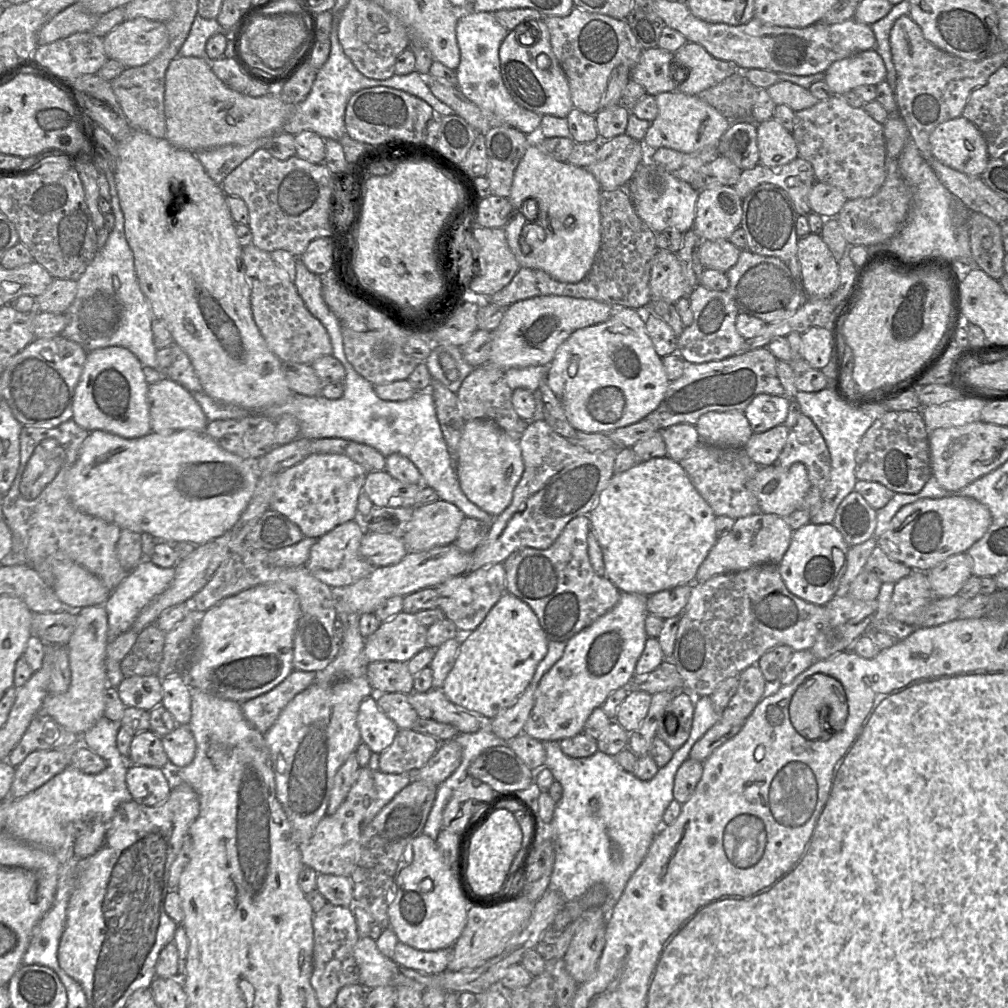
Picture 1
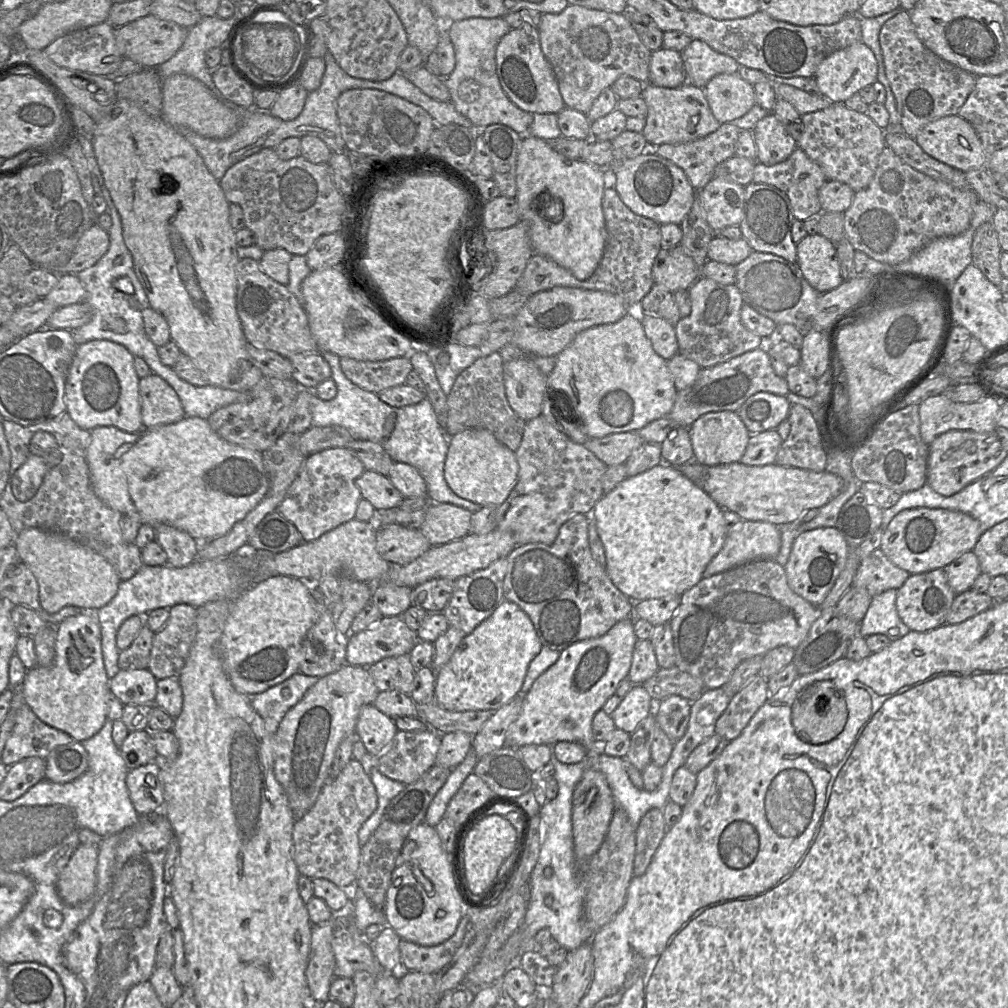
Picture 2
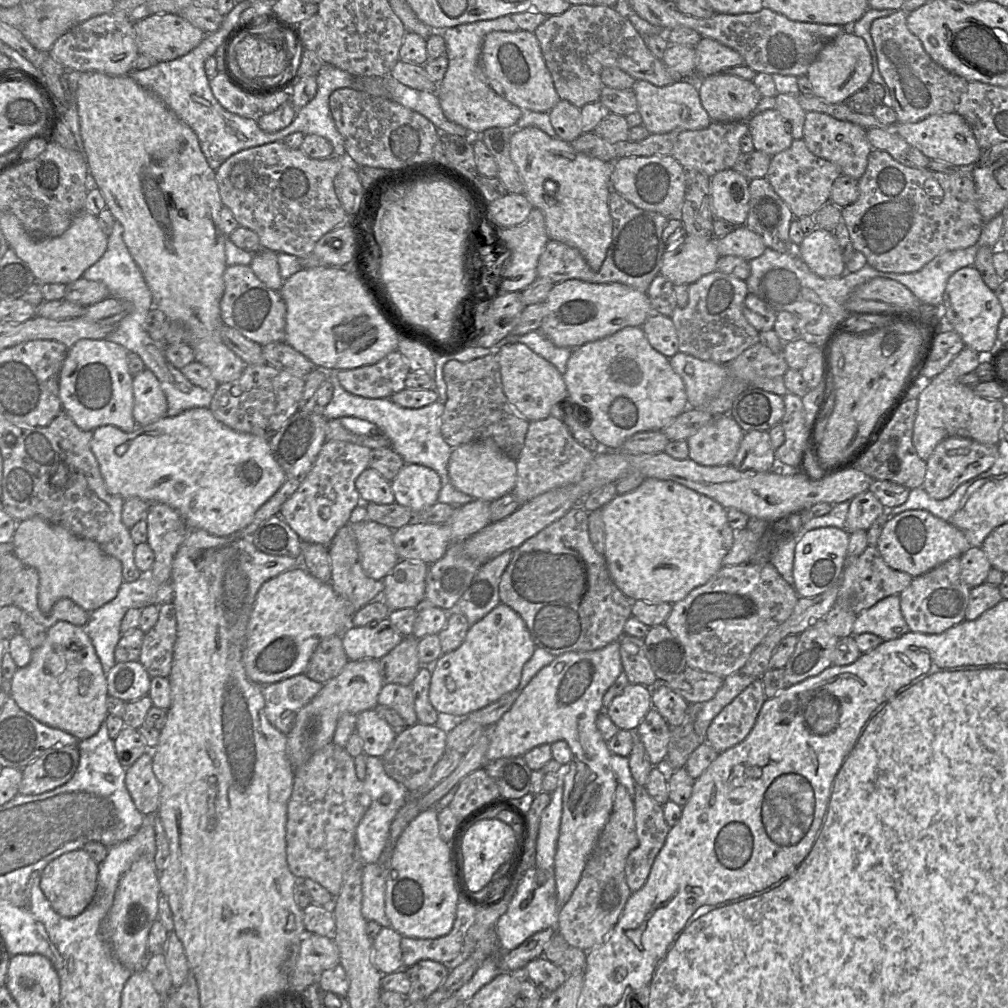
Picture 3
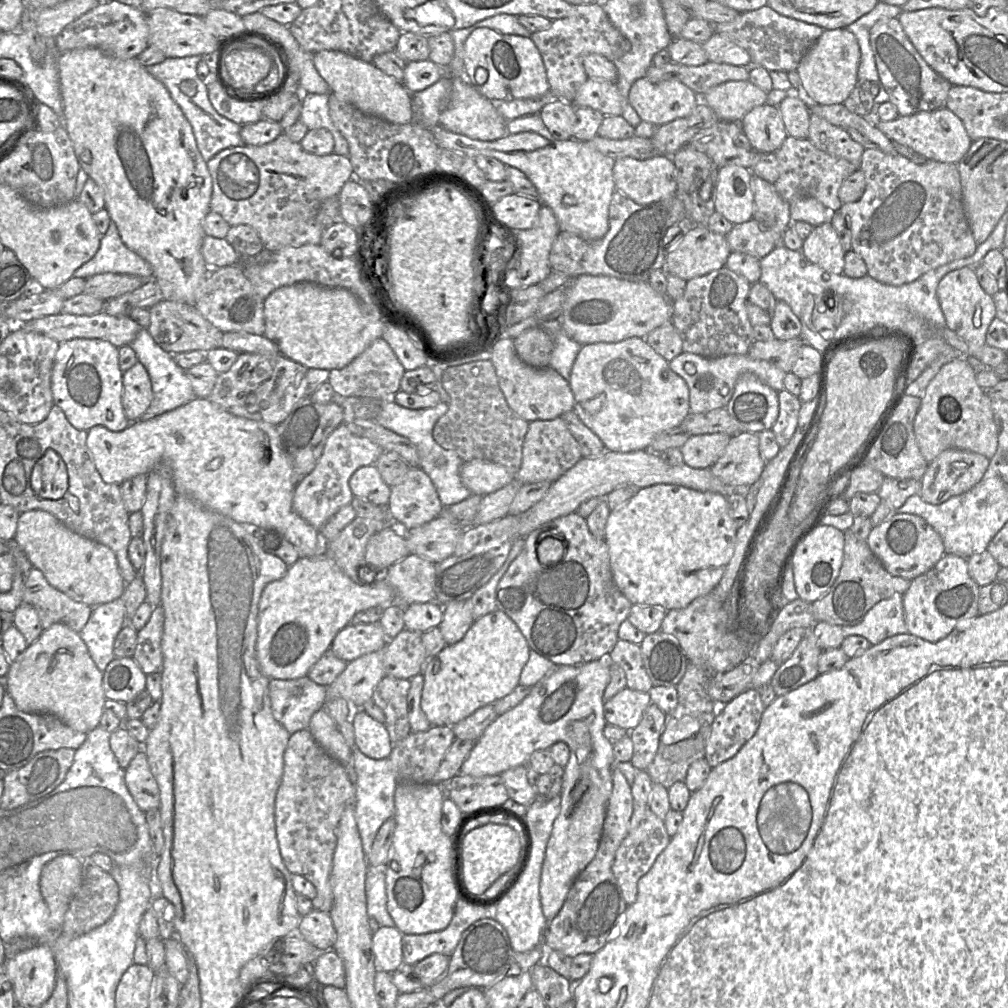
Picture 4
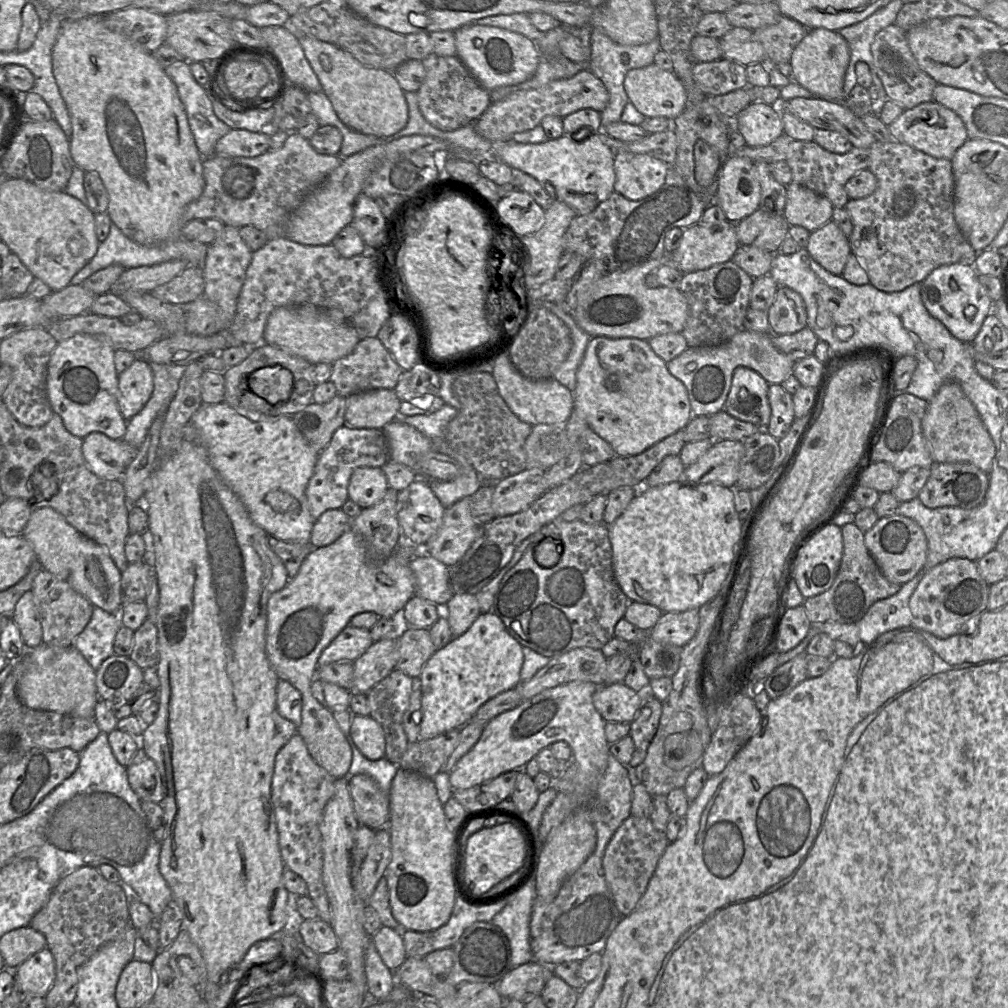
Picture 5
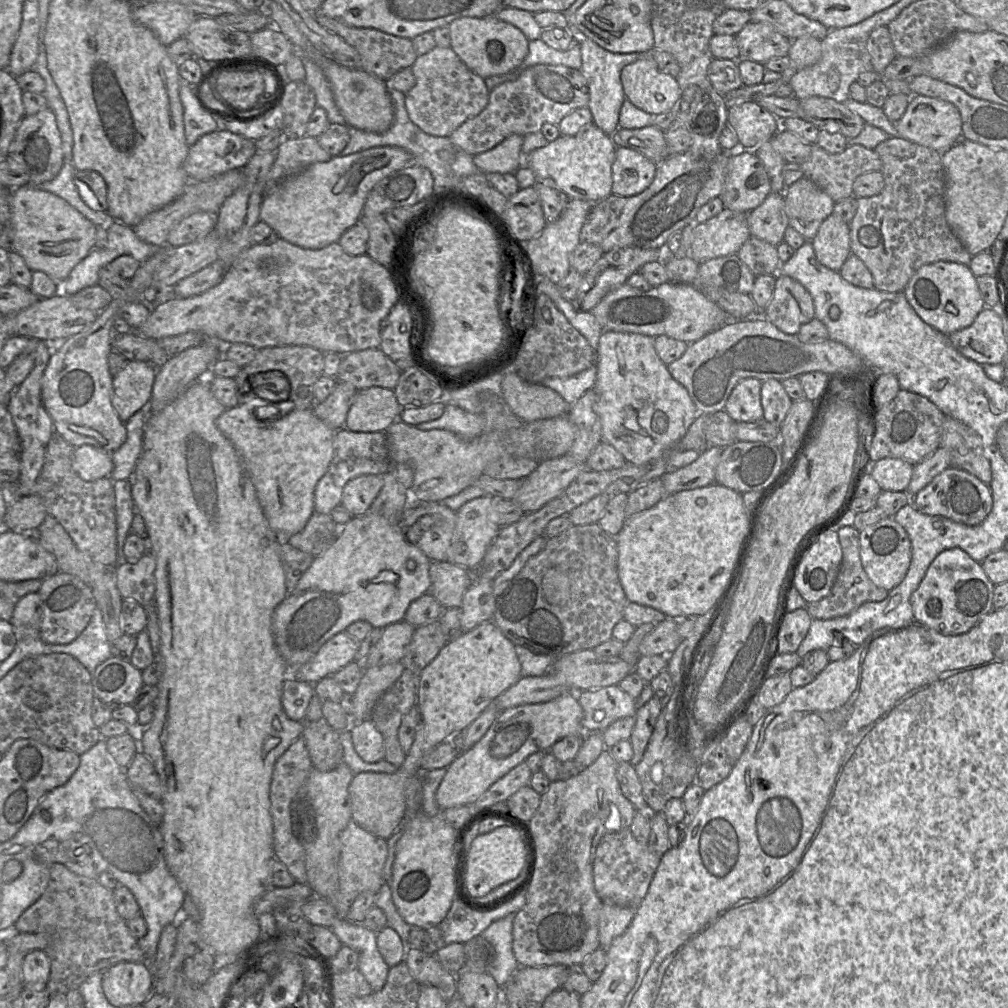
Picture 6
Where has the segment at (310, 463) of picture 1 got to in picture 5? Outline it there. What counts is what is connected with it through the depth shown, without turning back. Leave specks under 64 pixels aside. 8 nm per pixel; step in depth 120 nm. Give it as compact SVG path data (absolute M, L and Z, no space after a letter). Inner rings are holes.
M339 427L329 444L319 453L318 459L306 487L306 497L314 520L325 511L341 508L348 500L348 484L355 469L360 467L382 467L389 459L388 443L383 429Z

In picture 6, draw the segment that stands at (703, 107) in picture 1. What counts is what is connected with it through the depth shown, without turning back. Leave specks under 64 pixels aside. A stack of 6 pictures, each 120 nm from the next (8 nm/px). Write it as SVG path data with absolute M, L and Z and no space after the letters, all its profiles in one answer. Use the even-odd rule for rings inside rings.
M651 54L626 65L621 71L624 94L635 107L658 115L677 108L679 84L661 71Z

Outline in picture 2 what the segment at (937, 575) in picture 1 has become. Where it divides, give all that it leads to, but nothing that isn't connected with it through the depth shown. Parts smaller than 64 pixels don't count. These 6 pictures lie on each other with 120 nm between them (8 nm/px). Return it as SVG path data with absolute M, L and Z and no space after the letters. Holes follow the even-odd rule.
M973 551L961 554L944 567L947 581L956 595L972 588L976 578L982 573L979 560Z

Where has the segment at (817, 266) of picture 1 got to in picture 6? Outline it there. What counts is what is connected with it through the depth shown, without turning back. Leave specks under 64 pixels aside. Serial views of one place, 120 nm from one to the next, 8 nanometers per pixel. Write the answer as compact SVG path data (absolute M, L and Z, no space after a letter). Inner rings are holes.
M832 213L822 222L811 243L817 260L839 272L851 254L850 224Z

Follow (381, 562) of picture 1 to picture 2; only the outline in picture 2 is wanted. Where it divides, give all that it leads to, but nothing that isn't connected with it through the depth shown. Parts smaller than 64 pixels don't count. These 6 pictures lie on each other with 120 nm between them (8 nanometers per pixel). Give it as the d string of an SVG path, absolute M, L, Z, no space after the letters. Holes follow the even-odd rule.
M391 525L377 527L376 549L392 566L406 565L431 548L420 529Z

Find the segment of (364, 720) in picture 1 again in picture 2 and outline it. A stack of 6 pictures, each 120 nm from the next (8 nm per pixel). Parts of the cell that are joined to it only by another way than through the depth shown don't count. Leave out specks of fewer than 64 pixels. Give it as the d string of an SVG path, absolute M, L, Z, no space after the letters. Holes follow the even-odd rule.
M371 704L362 708L356 724L355 735L357 739L364 743L369 754L379 757L389 747L397 731L394 719L382 713L374 704Z

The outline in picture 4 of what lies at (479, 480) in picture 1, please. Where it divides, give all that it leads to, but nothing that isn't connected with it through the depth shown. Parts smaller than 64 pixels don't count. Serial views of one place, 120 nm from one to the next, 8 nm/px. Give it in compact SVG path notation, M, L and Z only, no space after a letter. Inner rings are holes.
M482 459L463 462L460 477L472 494L481 496L493 493L515 479L504 466Z

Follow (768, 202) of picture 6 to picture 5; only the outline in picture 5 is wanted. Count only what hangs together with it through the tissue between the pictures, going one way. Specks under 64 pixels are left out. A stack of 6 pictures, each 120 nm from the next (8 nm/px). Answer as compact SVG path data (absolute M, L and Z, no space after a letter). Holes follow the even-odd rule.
M758 208L754 213L736 223L736 236L740 245L758 247L776 254L790 225L784 215L769 213Z

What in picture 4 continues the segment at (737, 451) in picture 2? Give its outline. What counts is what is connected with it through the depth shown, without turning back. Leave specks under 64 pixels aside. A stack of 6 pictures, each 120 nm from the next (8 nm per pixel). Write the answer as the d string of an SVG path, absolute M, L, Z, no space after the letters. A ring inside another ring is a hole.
M724 433L692 435L680 448L684 463L692 468L710 468L723 454L731 436Z

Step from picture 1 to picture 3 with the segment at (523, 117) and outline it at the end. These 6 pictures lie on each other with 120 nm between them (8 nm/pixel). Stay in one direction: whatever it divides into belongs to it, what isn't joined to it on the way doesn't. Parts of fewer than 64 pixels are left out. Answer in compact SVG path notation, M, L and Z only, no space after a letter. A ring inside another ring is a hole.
M510 16L477 21L448 28L442 32L446 43L448 68L437 85L437 96L445 117L465 128L471 136L480 136L492 127L514 129L523 111L498 95L489 85L481 66L481 51L485 36L494 31L520 30Z

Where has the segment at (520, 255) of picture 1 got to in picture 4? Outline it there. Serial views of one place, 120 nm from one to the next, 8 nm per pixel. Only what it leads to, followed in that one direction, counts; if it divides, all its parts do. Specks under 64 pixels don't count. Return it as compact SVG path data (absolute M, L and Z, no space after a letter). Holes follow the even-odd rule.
M443 127L430 130L440 149L453 150L464 157L493 157L505 166L523 172L536 187L541 204L553 211L560 231L574 233L586 240L598 240L607 233L609 205L616 190L613 179L615 160L598 151L591 141L573 138L548 140L534 132L507 133L497 140L481 141L452 133Z

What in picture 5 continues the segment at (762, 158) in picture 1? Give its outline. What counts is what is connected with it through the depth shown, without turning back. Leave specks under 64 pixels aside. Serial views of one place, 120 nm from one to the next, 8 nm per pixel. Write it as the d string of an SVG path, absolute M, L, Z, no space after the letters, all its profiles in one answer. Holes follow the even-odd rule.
M752 102L736 116L736 130L750 147L766 146L783 132L779 105Z

